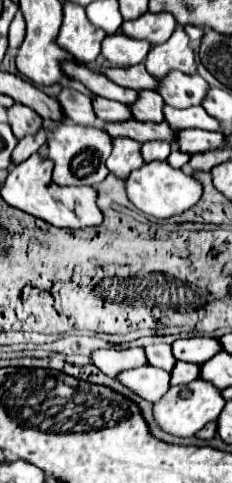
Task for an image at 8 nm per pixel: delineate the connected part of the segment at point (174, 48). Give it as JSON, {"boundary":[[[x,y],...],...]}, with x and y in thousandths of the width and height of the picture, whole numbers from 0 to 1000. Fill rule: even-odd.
{"boundary":[[[780,54],[746,66],[746,75],[720,87],[651,99],[625,137],[642,153],[677,161],[703,161],[711,153],[728,153],[728,145],[780,145],[797,153],[849,149],[841,108],[823,104],[815,75],[789,66]]]}

